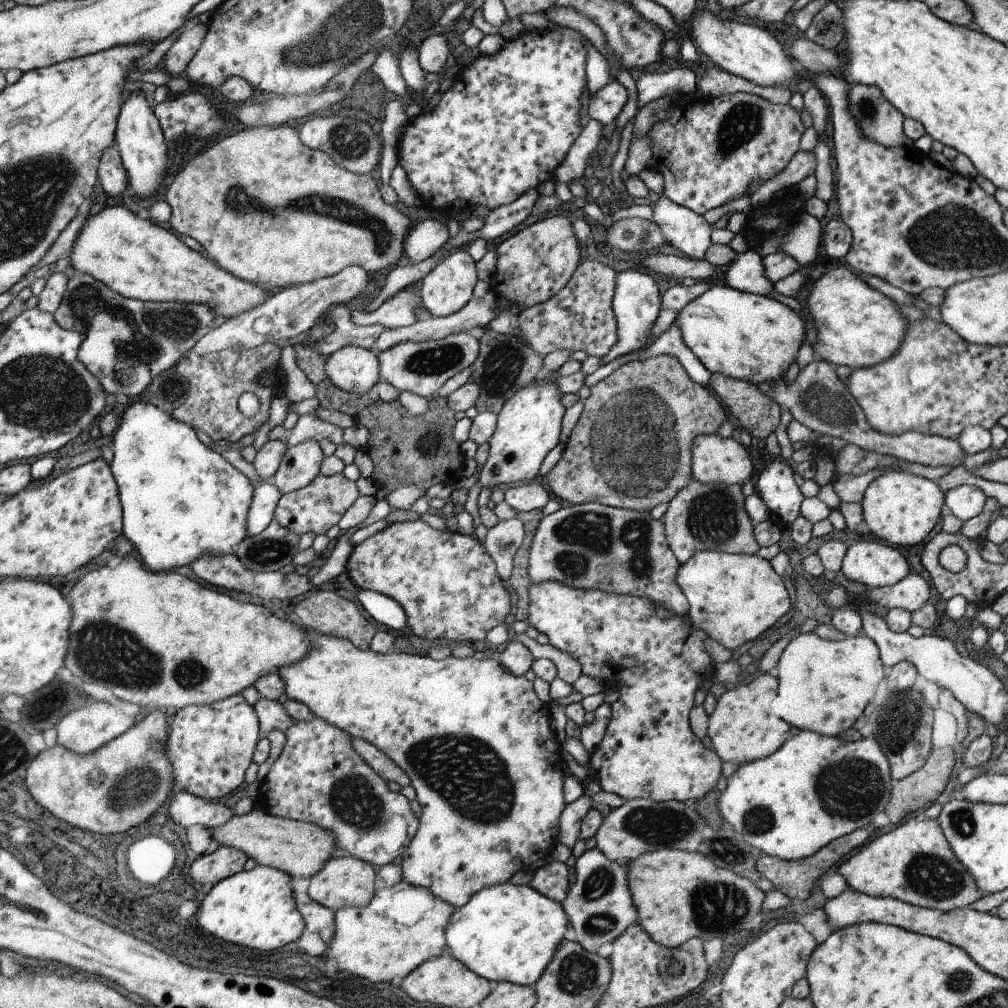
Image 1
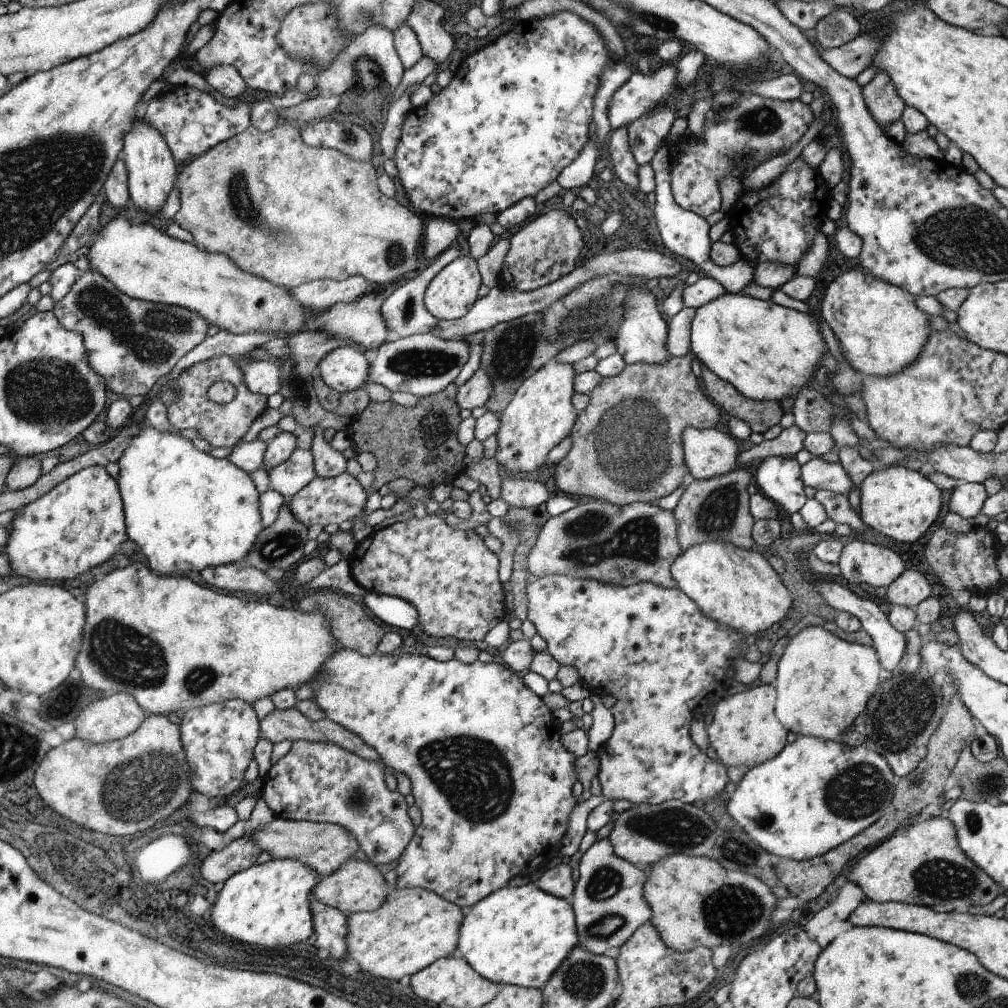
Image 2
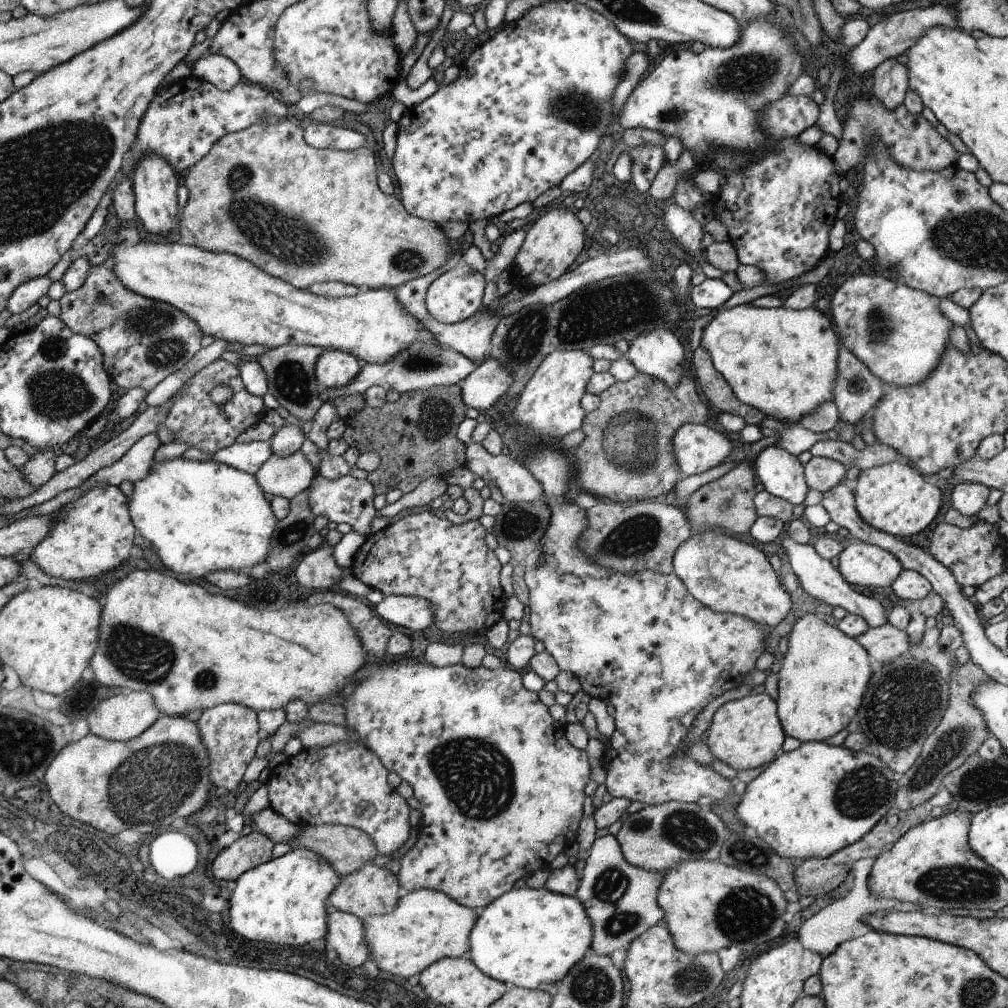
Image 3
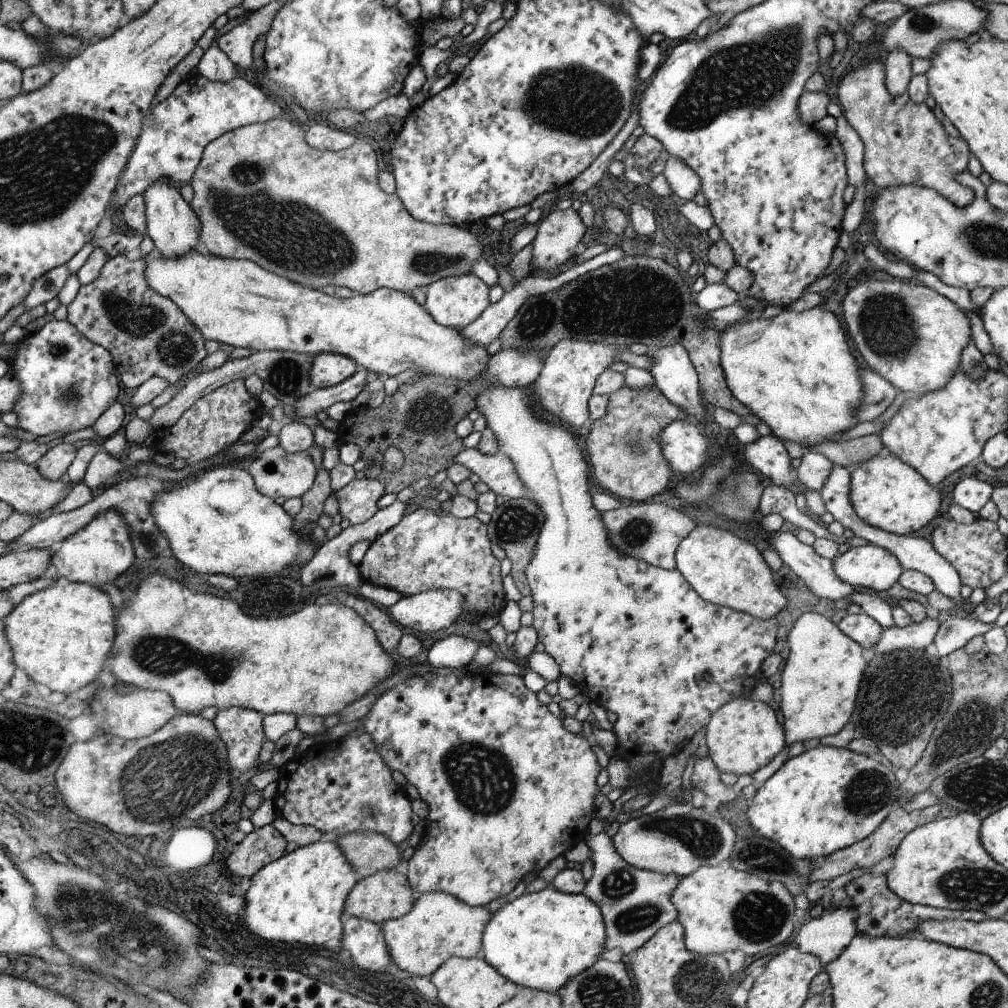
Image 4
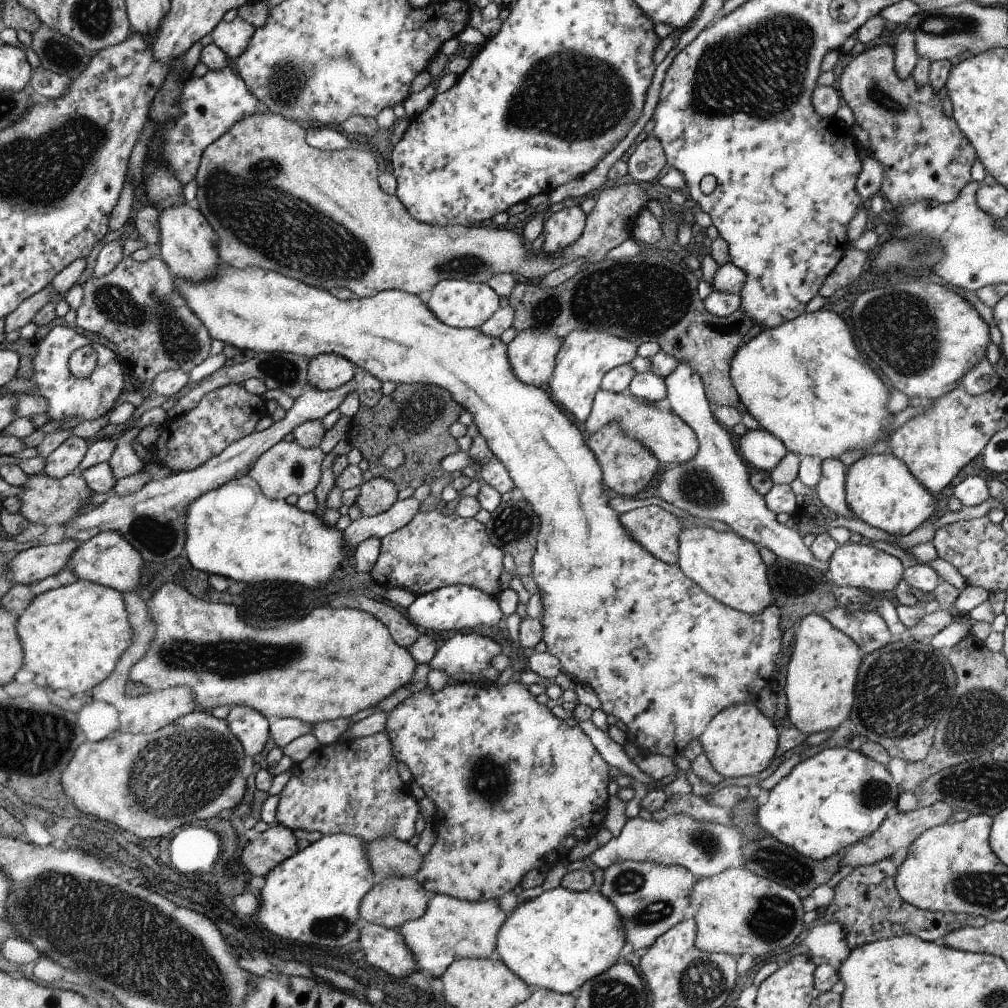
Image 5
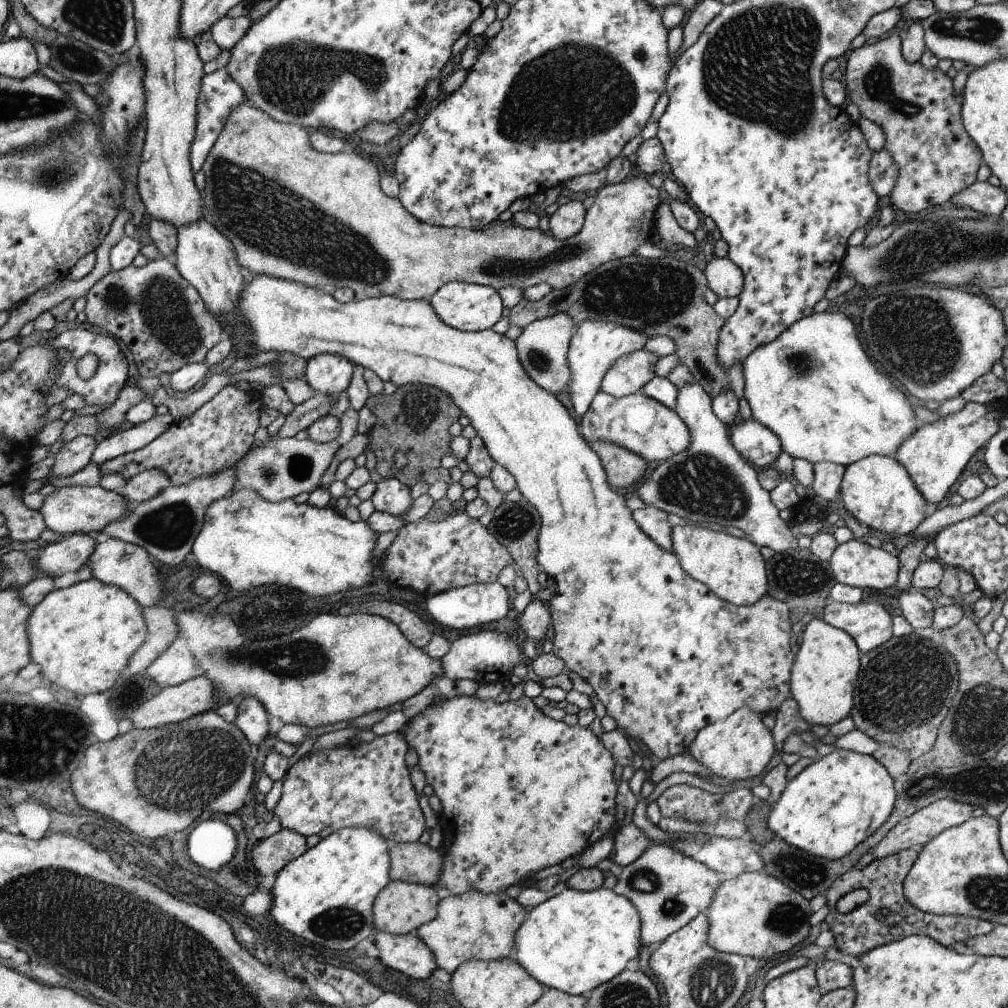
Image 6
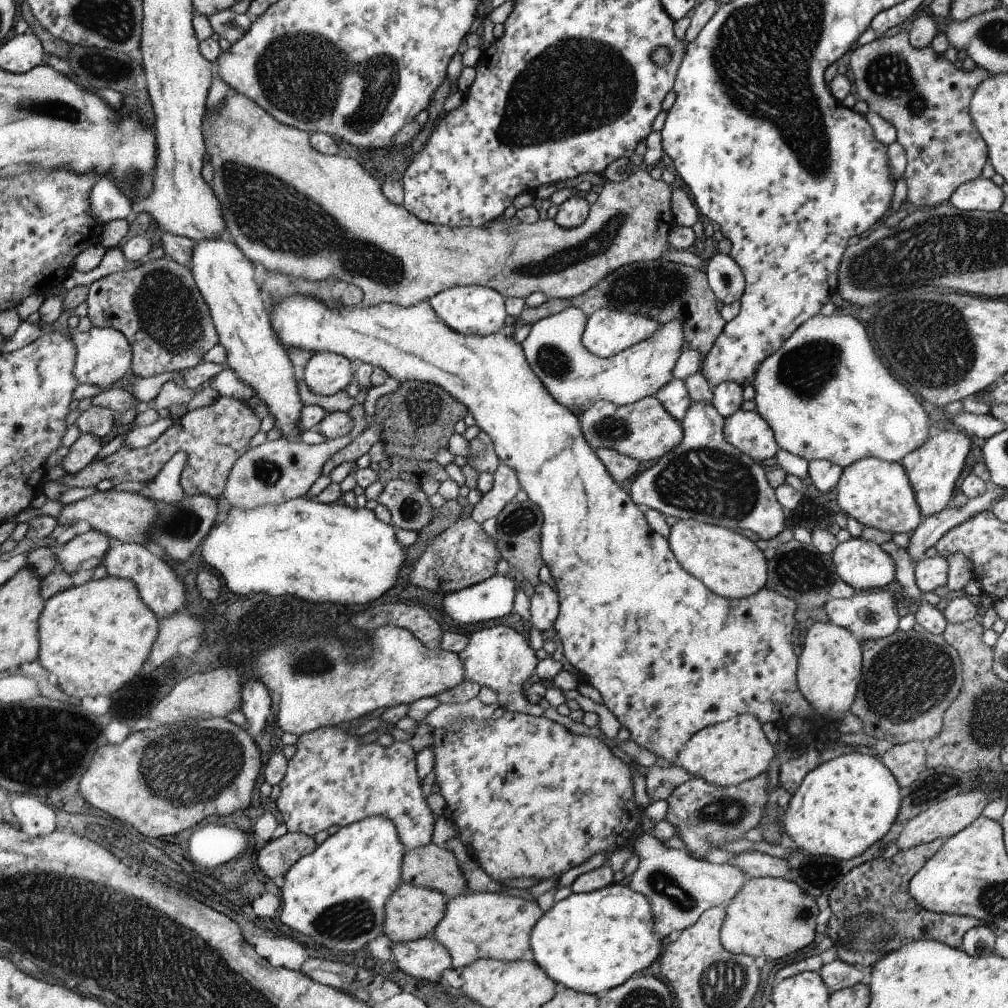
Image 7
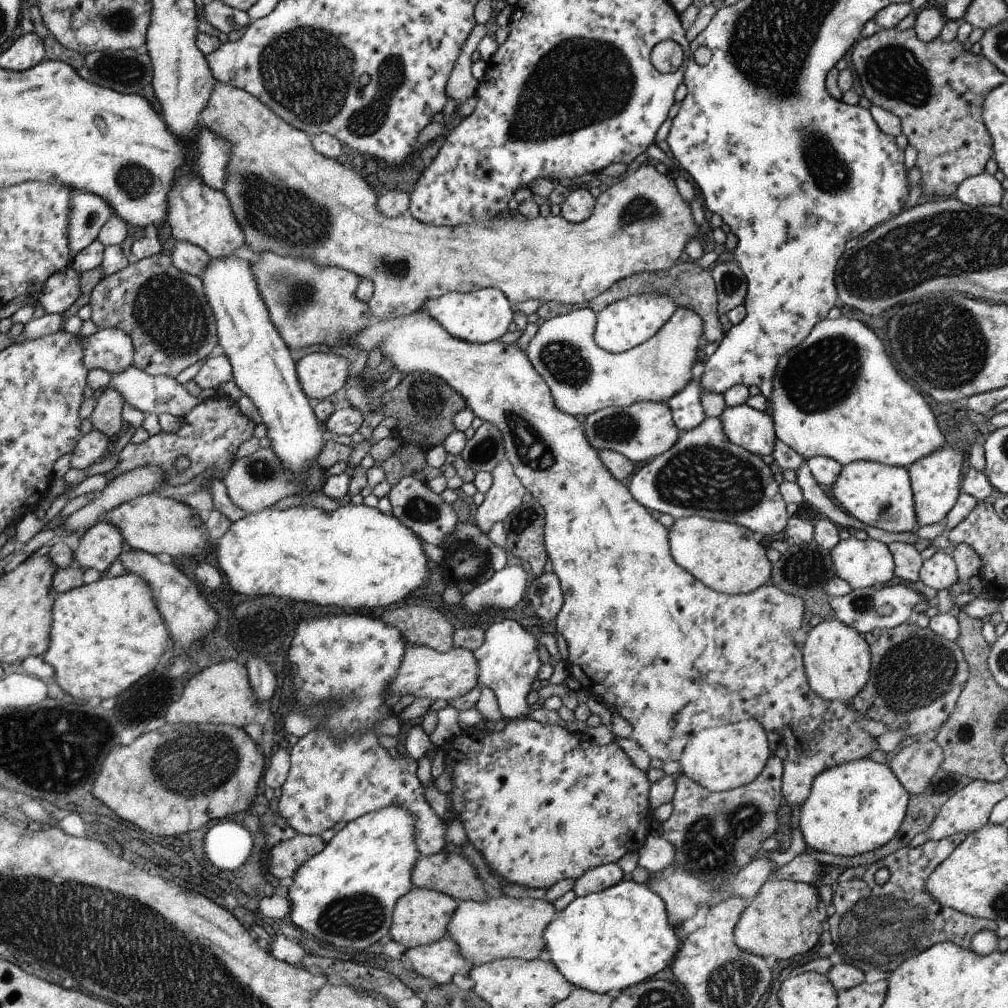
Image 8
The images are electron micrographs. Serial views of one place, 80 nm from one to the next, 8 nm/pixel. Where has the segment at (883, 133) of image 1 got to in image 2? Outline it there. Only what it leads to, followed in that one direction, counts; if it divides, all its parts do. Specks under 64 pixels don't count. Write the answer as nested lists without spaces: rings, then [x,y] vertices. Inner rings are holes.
[[[885,70],[879,71],[861,93],[869,113],[882,130],[884,124],[901,119],[906,104],[891,81],[891,74]]]

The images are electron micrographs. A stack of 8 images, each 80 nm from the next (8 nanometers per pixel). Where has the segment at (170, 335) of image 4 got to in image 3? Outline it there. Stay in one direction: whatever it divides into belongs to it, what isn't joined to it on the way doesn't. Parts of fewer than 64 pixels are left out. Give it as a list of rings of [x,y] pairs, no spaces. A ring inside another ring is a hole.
[[[108,261],[90,270],[88,277],[83,280],[80,288],[68,292],[61,300],[62,313],[60,318],[73,330],[80,334],[92,334],[104,351],[104,362],[109,363],[110,369],[114,362],[126,356],[128,346],[132,356],[146,356],[150,374],[142,374],[142,388],[149,392],[158,384],[186,366],[197,356],[202,347],[204,332],[198,323],[170,303],[139,295],[123,285],[115,275]],[[102,338],[108,338],[100,342]]]

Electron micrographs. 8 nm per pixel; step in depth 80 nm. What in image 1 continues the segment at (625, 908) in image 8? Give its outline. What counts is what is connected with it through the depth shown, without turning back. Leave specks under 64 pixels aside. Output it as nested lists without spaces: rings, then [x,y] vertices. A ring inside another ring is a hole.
[[[504,883],[480,890],[466,905],[457,907],[447,927],[448,952],[476,974],[494,984],[508,981],[517,985],[536,985],[550,966],[564,938],[569,936],[569,920],[562,903],[534,890],[530,885]]]

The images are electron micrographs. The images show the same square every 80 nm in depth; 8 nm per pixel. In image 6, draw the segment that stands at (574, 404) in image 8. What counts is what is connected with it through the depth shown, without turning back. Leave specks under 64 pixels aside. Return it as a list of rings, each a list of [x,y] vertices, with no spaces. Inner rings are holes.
[[[564,311],[531,322],[524,328],[521,336],[515,340],[522,366],[525,367],[529,377],[560,399],[564,399],[569,394],[569,384],[571,382],[569,346],[576,326],[578,325],[573,321],[571,314]],[[644,348],[635,350],[629,356],[624,356],[606,371],[601,382],[601,390],[616,398],[636,394],[656,376],[654,366],[660,360],[660,355]]]

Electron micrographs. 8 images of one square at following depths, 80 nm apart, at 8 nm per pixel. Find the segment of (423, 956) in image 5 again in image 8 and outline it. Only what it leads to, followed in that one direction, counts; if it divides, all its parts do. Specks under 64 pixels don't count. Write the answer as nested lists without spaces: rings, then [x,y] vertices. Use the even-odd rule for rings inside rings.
[[[502,896],[489,898],[485,904],[459,901],[457,912],[449,924],[449,936],[458,944],[463,957],[474,964],[491,963],[493,960],[543,958],[545,955],[545,930],[557,917],[554,905],[544,899],[524,897],[515,899]]]

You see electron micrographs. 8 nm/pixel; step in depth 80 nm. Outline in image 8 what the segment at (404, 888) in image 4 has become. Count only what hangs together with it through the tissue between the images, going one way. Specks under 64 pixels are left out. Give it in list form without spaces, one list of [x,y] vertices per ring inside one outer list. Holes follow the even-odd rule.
[[[414,887],[398,900],[389,933],[392,934],[394,941],[410,949],[438,942],[448,932],[450,921],[457,912],[458,905],[458,901],[446,893]]]

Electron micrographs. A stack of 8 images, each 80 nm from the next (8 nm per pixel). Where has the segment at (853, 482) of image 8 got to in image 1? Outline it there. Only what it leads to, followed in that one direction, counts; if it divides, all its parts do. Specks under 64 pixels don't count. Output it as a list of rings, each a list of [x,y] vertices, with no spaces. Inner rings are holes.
[[[892,470],[882,473],[866,487],[861,500],[863,519],[873,534],[894,546],[916,546],[920,544],[944,516],[945,492],[936,480],[920,475]]]

